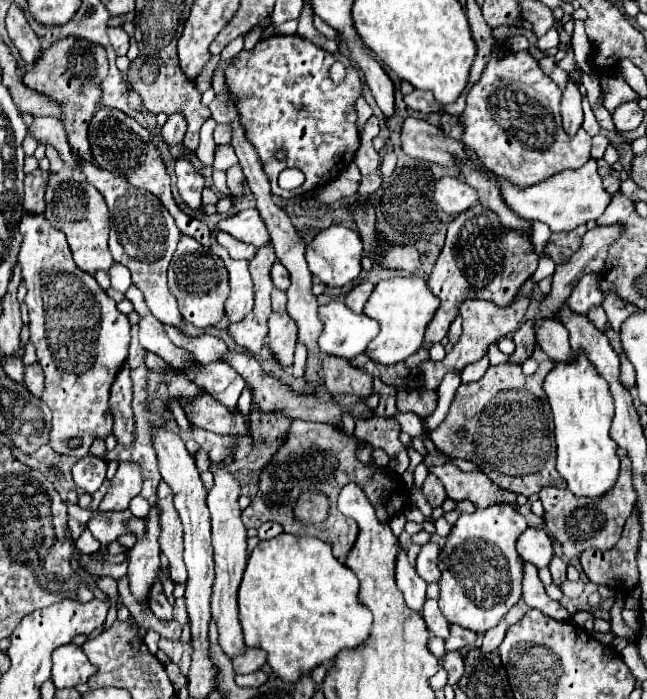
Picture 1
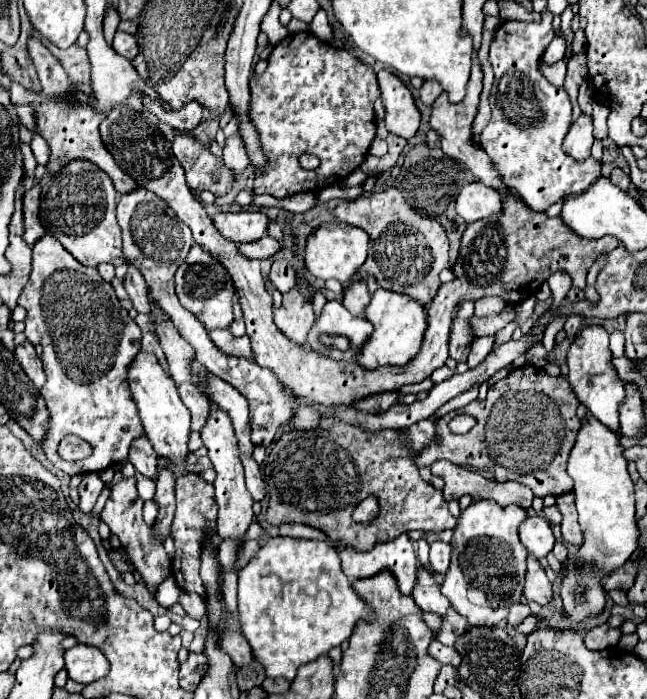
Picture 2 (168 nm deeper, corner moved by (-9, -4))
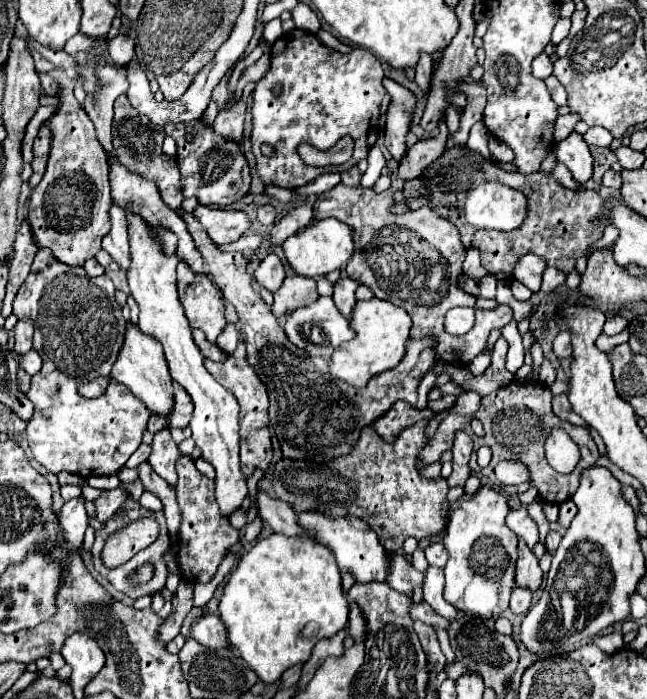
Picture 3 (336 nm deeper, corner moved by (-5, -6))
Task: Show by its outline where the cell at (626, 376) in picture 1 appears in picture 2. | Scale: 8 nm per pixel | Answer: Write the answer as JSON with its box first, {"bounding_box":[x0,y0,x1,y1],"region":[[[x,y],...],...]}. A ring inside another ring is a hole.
{"bounding_box":[610,332,624,356],"region":[[[612,332],[610,334],[610,350],[614,356],[622,356],[624,354],[624,332]]]}

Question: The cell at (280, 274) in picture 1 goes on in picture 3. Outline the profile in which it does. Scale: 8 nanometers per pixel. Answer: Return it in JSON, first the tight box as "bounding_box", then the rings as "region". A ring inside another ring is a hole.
{"bounding_box":[254,252,286,292],"region":[[[272,252],[268,254],[256,268],[254,268],[254,280],[268,288],[270,292],[276,292],[286,278],[286,270],[282,260]]]}

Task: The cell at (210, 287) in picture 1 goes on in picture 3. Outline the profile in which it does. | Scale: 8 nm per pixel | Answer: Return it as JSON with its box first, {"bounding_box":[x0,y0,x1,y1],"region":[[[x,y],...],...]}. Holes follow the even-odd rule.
{"bounding_box":[178,260,226,342],"region":[[[184,260],[178,264],[178,296],[192,328],[200,328],[214,342],[226,326],[224,298],[206,274],[196,274]]]}

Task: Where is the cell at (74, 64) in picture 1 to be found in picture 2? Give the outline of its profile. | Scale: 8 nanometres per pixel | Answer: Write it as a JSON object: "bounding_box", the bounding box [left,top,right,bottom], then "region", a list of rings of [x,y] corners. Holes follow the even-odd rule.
{"bounding_box":[36,100,140,194],"region":[[[46,100],[36,108],[36,126],[38,126],[38,134],[48,142],[50,146],[50,160],[46,164],[48,174],[56,174],[64,164],[68,164],[70,160],[90,160],[96,166],[100,166],[114,182],[114,188],[118,190],[118,194],[126,194],[128,190],[136,190],[140,186],[136,186],[136,182],[132,182],[132,178],[128,178],[128,174],[124,174],[120,170],[120,166],[116,166],[116,160],[112,158],[112,154],[108,154],[98,126],[104,120],[104,114],[96,114],[92,104],[66,104],[60,100]]]}

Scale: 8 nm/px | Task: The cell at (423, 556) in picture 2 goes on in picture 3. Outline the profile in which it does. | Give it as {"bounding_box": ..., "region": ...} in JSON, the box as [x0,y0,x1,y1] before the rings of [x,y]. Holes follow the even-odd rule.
{"bounding_box":[424,566,456,620],"region":[[[428,566],[426,570],[426,578],[424,578],[424,600],[428,600],[428,604],[434,610],[440,610],[442,616],[448,616],[450,620],[456,618],[456,608],[450,608],[450,604],[444,600],[444,574],[440,568]]]}

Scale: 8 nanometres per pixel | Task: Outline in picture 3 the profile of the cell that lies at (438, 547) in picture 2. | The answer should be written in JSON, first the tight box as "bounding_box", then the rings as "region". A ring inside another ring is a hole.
{"bounding_box":[426,544,448,568],"region":[[[432,544],[426,548],[426,560],[432,564],[432,566],[438,566],[438,568],[444,568],[446,560],[448,560],[448,554],[446,554],[446,548],[442,544]]]}

